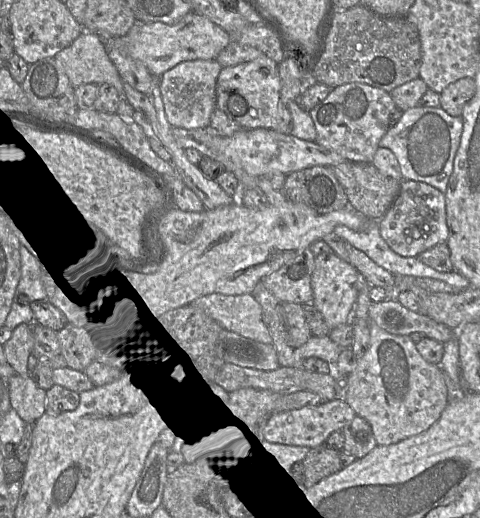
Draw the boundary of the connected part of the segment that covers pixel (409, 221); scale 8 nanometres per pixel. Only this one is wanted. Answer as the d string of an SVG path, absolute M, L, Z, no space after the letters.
M401 181L400 192L379 220L380 234L388 246L403 257L417 257L437 244L446 243L448 227L445 195L419 181Z

